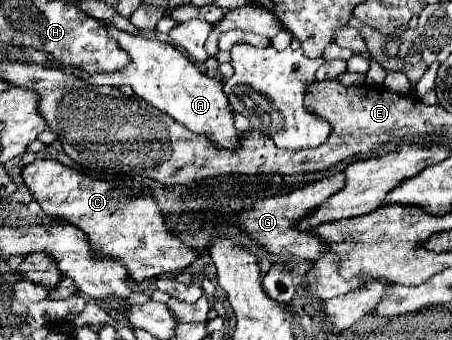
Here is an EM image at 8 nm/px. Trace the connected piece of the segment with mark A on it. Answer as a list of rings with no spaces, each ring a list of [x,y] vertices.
[[[108,25],[108,37],[116,39],[120,47],[132,57],[132,61],[122,71],[96,73],[96,75],[72,67],[64,67],[62,71],[80,75],[86,83],[94,85],[114,85],[114,87],[130,85],[134,93],[140,95],[146,103],[164,111],[166,115],[176,119],[176,123],[188,127],[192,133],[206,135],[218,149],[234,151],[236,147],[240,147],[240,133],[234,127],[234,115],[228,97],[224,95],[224,81],[206,77],[170,43],[162,43],[158,39],[146,39],[144,35],[130,35],[112,25]]]

